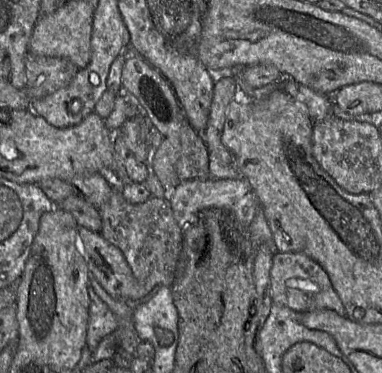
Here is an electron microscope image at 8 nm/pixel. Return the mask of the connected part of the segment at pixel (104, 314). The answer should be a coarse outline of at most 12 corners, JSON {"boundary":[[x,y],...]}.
{"boundary":[[88,280],[90,299],[86,346],[100,341],[118,328],[109,307]]}

